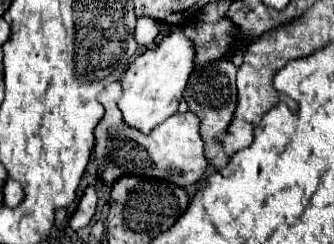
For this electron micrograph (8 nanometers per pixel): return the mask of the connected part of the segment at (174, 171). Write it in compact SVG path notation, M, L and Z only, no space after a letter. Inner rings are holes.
M119 82L105 87L98 100L105 109L103 119L95 127L95 161L99 179L105 185L113 185L123 175L135 177L157 177L171 181L179 187L193 185L205 171L207 159L203 155L203 139L199 135L199 119L195 113L173 113L161 125L157 125L149 135L123 123L117 102L122 94Z

